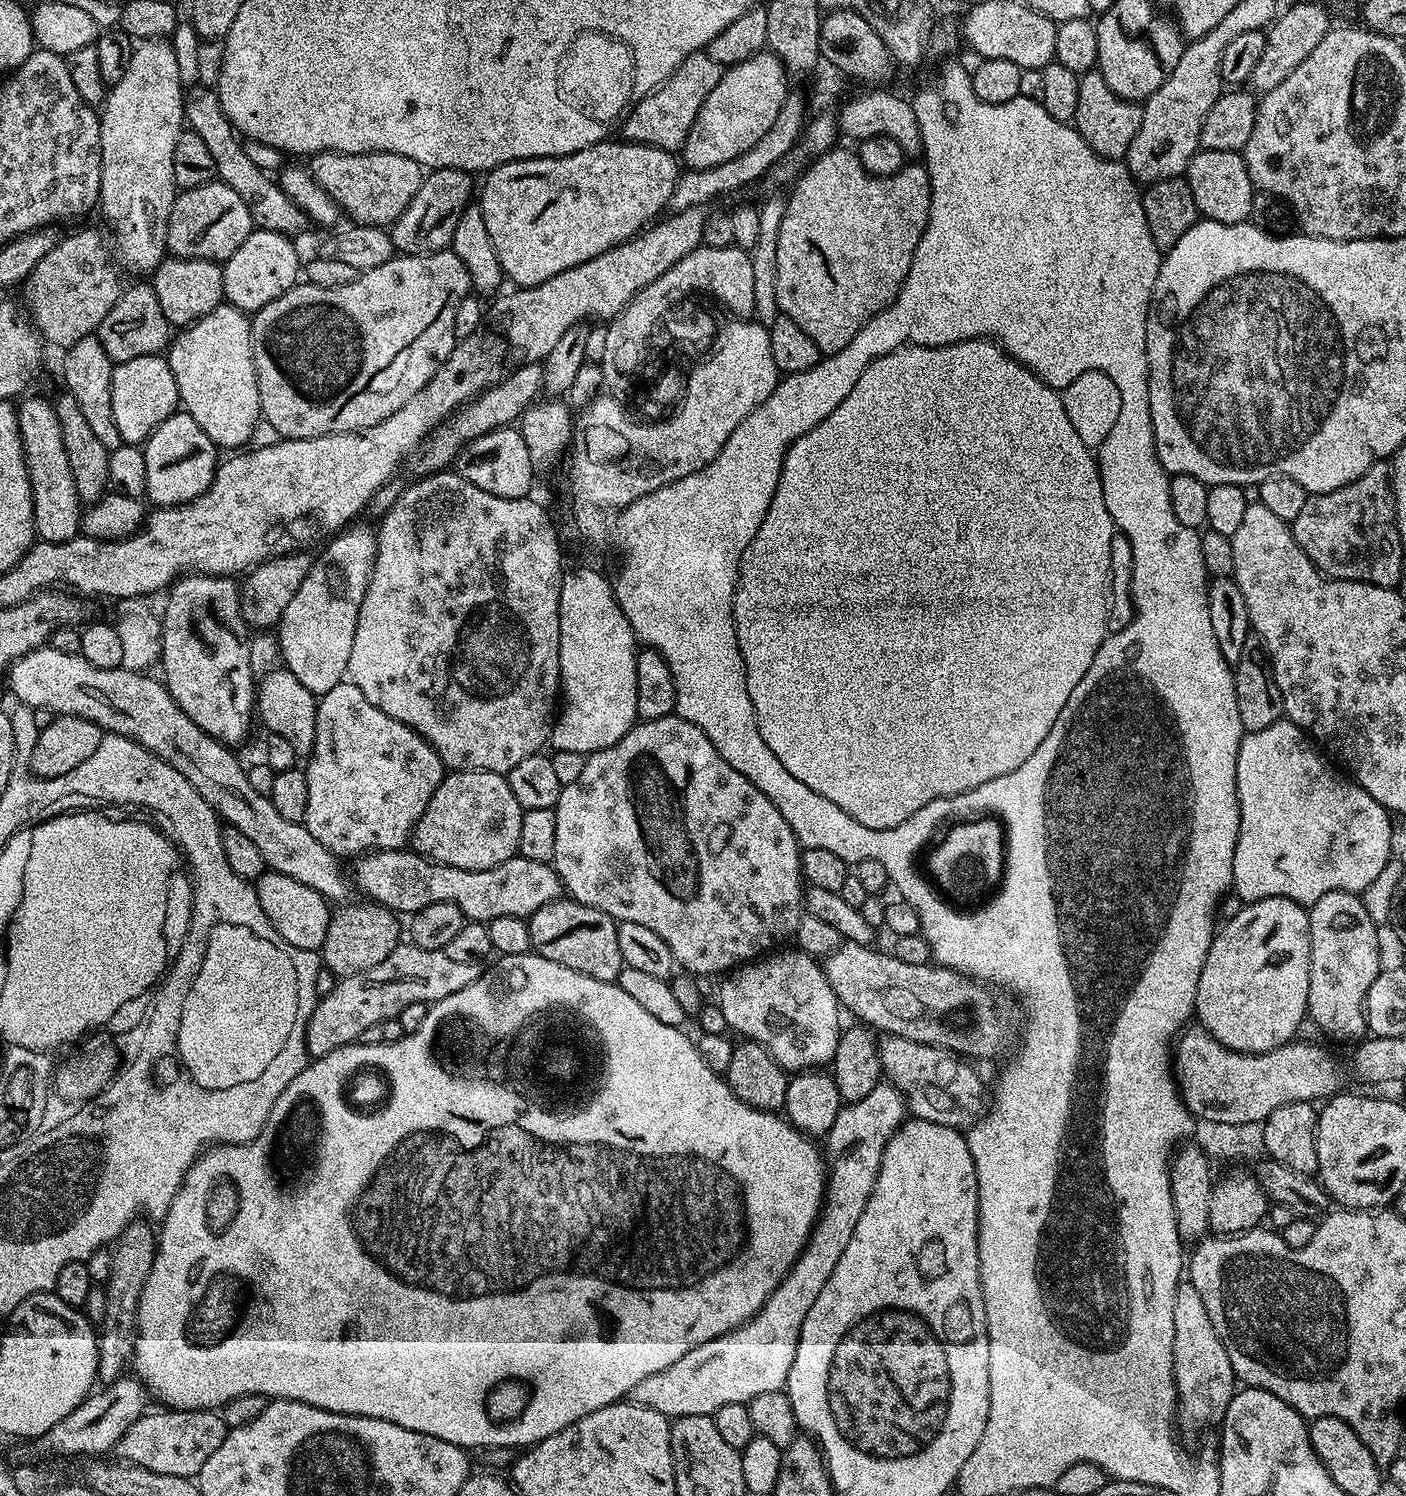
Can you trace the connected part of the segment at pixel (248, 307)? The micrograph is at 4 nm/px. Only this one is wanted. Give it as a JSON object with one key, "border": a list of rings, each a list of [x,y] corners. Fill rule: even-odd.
{"border":[[[252,231],[229,260],[223,261],[225,301],[246,313],[255,314],[262,306],[274,302],[274,298],[282,298],[286,290],[295,288],[302,272],[302,259],[292,244],[295,243],[289,237],[277,232]]]}

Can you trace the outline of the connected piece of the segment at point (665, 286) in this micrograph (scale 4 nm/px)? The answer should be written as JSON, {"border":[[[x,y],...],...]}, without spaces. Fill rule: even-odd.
{"border":[[[701,246],[695,248],[686,258],[674,262],[662,278],[654,278],[650,286],[646,286],[617,316],[607,321],[606,350],[602,350],[600,360],[608,360],[612,352],[620,356],[624,348],[620,344],[632,344],[632,340],[644,340],[644,332],[648,332],[648,324],[652,324],[652,316],[660,316],[660,308],[668,304],[668,296],[676,292],[676,288],[716,288],[716,296],[720,300],[728,300],[727,311],[736,318],[748,318],[754,313],[754,266],[752,257],[745,249],[735,246]]]}

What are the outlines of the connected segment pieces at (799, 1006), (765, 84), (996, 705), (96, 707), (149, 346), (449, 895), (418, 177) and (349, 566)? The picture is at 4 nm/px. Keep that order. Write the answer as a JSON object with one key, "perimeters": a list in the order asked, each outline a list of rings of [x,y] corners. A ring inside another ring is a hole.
{"perimeters":[[[[777,951],[731,971],[719,987],[718,1003],[729,1029],[763,1045],[785,1071],[811,1071],[831,1063],[840,1041],[842,1012],[815,957],[791,951]]],[[[767,50],[759,52],[754,58],[748,58],[746,62],[738,62],[733,68],[725,68],[718,86],[706,94],[706,102],[702,102],[702,110],[698,110],[694,126],[690,126],[690,134],[682,149],[683,163],[688,168],[709,168],[722,166],[722,162],[730,162],[738,158],[738,154],[746,154],[746,150],[750,150],[750,146],[754,146],[754,142],[758,142],[758,138],[770,130],[774,118],[778,118],[778,110],[782,110],[790,91],[788,79],[790,73],[783,62]]],[[[987,338],[975,340],[959,340],[957,344],[947,344],[941,348],[927,348],[917,344],[906,344],[890,354],[882,354],[872,360],[866,370],[862,370],[862,378],[854,382],[854,390],[842,398],[838,410],[830,414],[830,418],[822,418],[814,430],[806,430],[802,438],[798,438],[789,448],[782,462],[782,474],[778,478],[778,490],[774,490],[774,498],[770,502],[770,510],[766,510],[766,518],[762,518],[762,526],[758,526],[758,534],[740,554],[740,575],[736,577],[736,593],[732,596],[732,617],[736,619],[736,637],[738,650],[742,654],[744,673],[746,674],[746,690],[750,690],[750,702],[754,702],[754,714],[758,722],[758,734],[762,734],[762,742],[770,746],[774,758],[786,766],[798,782],[810,786],[822,798],[830,798],[834,806],[838,806],[850,818],[862,822],[862,826],[870,826],[874,830],[886,830],[906,822],[910,814],[922,810],[930,802],[947,796],[957,796],[967,792],[974,786],[982,786],[982,782],[990,782],[994,778],[1002,778],[1002,774],[1010,774],[1042,746],[1042,738],[1050,734],[1057,719],[1060,705],[1067,700],[1072,685],[1080,678],[1092,659],[1092,652],[1100,642],[1104,627],[1104,589],[1105,583],[1113,575],[1112,572],[1112,535],[1118,529],[1112,523],[1110,510],[1106,510],[1106,498],[1102,494],[1100,466],[1093,449],[1083,444],[1070,422],[1069,415],[1063,406],[1063,398],[1057,389],[1038,379],[1027,366],[1019,364],[1013,356],[1009,356],[999,343]]],[[[45,646],[35,648],[15,660],[6,673],[6,679],[8,679],[9,690],[17,696],[15,699],[21,704],[30,706],[32,709],[45,708],[56,716],[86,718],[99,728],[103,728],[105,733],[125,736],[136,744],[141,744],[146,750],[150,750],[170,766],[174,766],[174,770],[178,770],[178,774],[182,774],[182,778],[186,778],[186,782],[190,782],[190,786],[194,786],[194,790],[198,790],[198,794],[206,798],[208,805],[215,810],[216,815],[227,827],[242,830],[246,838],[252,839],[254,846],[258,846],[265,865],[271,871],[286,874],[287,877],[302,882],[303,886],[316,890],[328,902],[347,901],[350,880],[345,869],[344,872],[340,869],[341,861],[338,857],[330,850],[326,850],[326,846],[322,846],[322,842],[318,842],[318,838],[314,838],[314,834],[310,834],[310,830],[306,830],[303,824],[286,822],[286,818],[282,818],[282,814],[274,810],[271,800],[267,796],[258,794],[250,786],[245,765],[240,765],[239,758],[232,753],[235,751],[229,745],[222,744],[210,734],[203,732],[198,726],[194,726],[194,722],[190,722],[190,718],[182,714],[182,710],[174,702],[174,698],[163,683],[157,677],[155,680],[150,675],[152,674],[145,674],[143,671],[132,672],[124,667],[98,670],[96,666],[90,666],[86,658],[74,654],[62,654],[62,650]]],[[[148,282],[136,284],[133,288],[125,287],[118,302],[110,314],[102,318],[94,334],[102,342],[102,350],[106,350],[113,365],[130,362],[130,358],[161,355],[170,343],[168,319],[166,314],[162,314],[162,306],[158,306],[158,294],[154,294],[151,283]]],[[[391,848],[385,852],[369,852],[361,855],[350,868],[350,876],[356,884],[365,892],[367,899],[374,904],[380,904],[397,914],[411,914],[422,910],[422,906],[434,906],[434,902],[454,902],[458,910],[462,910],[465,921],[487,922],[503,916],[530,917],[542,906],[561,899],[562,885],[560,875],[556,873],[551,864],[542,862],[530,862],[530,858],[522,855],[511,856],[506,862],[502,862],[493,868],[486,870],[462,870],[458,866],[446,866],[436,860],[430,860],[427,856],[421,856],[415,850],[401,850]]],[[[317,152],[307,161],[306,167],[312,177],[330,194],[330,198],[340,207],[341,213],[353,224],[379,224],[391,226],[410,204],[410,198],[418,194],[426,172],[414,158],[402,158],[402,154],[389,152],[367,152],[345,156],[342,152]]],[[[353,523],[339,534],[331,537],[323,545],[320,557],[312,561],[312,568],[305,581],[298,588],[286,606],[278,625],[278,656],[283,667],[287,668],[306,690],[319,698],[334,690],[334,686],[345,683],[350,662],[350,649],[354,646],[354,630],[358,626],[358,610],[362,598],[366,596],[366,586],[372,577],[372,567],[376,557],[376,533],[368,524]]]]}

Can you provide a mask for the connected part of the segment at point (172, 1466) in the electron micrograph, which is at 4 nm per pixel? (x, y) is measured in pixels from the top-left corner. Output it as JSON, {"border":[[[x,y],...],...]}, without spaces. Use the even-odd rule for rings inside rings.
{"border":[[[206,1408],[152,1411],[145,1411],[138,1422],[126,1430],[116,1444],[115,1455],[119,1459],[129,1460],[131,1464],[146,1466],[146,1470],[154,1470],[154,1474],[199,1477],[202,1466],[206,1466],[210,1454],[222,1446],[229,1430],[219,1411]]]}

